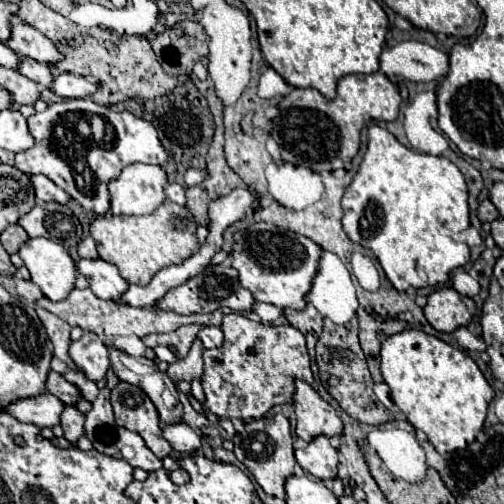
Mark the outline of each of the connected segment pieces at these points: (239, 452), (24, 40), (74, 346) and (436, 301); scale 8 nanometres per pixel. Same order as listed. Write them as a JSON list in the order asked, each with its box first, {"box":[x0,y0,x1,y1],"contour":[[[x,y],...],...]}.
[{"box":[233,413,293,499],"contour":[[[279,413],[271,419],[257,419],[245,425],[241,433],[237,433],[233,439],[235,443],[235,457],[249,469],[249,473],[255,477],[255,481],[263,487],[267,495],[285,499],[283,483],[289,475],[293,475],[293,439],[291,439],[291,427],[289,421]]]},{"box":[1,23,61,63],"contour":[[[11,23],[11,37],[1,43],[5,43],[17,55],[31,57],[39,63],[57,63],[57,59],[61,59],[57,47],[53,47],[45,35],[27,23]]]},{"box":[69,333,109,383],"contour":[[[85,333],[79,341],[73,341],[69,347],[69,357],[75,363],[75,369],[81,371],[89,381],[97,383],[105,379],[109,369],[109,353],[105,343],[93,333]]]},{"box":[425,287,475,333],"contour":[[[441,287],[427,297],[425,305],[427,321],[443,333],[453,333],[471,321],[475,313],[475,303],[469,297],[459,295],[453,287]]]}]

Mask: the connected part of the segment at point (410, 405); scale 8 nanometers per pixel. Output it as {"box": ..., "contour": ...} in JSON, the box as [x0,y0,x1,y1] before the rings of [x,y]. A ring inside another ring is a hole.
{"box":[381,329,495,453],"contour":[[[407,329],[385,339],[381,345],[381,375],[389,385],[393,403],[415,429],[427,435],[439,453],[465,449],[475,441],[483,427],[487,405],[495,395],[463,349],[419,329]]]}

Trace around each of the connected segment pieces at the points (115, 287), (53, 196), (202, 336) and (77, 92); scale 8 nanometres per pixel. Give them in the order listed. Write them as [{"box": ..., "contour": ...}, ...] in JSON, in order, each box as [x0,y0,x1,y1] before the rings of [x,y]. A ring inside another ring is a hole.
[{"box":[77,259,127,301],"contour":[[[79,259],[77,271],[89,281],[89,287],[99,299],[117,301],[127,287],[127,281],[119,275],[117,267],[105,259]]]},{"box":[29,175,69,205],"contour":[[[29,175],[29,179],[33,183],[35,197],[39,201],[55,201],[61,205],[65,205],[69,201],[69,195],[61,187],[57,187],[51,179],[47,179],[45,175]]]},{"box":[197,327,223,349],"contour":[[[201,327],[201,331],[197,333],[197,339],[203,343],[203,349],[211,349],[223,343],[223,333],[219,327]]]},{"box":[51,73,97,99],"contour":[[[59,73],[51,85],[51,91],[63,99],[89,97],[95,93],[95,89],[97,89],[95,83],[89,83],[87,79],[73,73]]]}]

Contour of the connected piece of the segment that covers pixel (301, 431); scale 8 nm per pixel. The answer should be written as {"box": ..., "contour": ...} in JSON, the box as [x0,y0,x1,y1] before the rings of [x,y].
{"box":[291,379,343,441],"contour":[[[295,379],[293,385],[295,393],[291,401],[297,415],[297,437],[301,437],[303,441],[311,441],[317,435],[339,435],[343,431],[343,423],[335,409],[325,403],[319,393],[305,381]]]}

